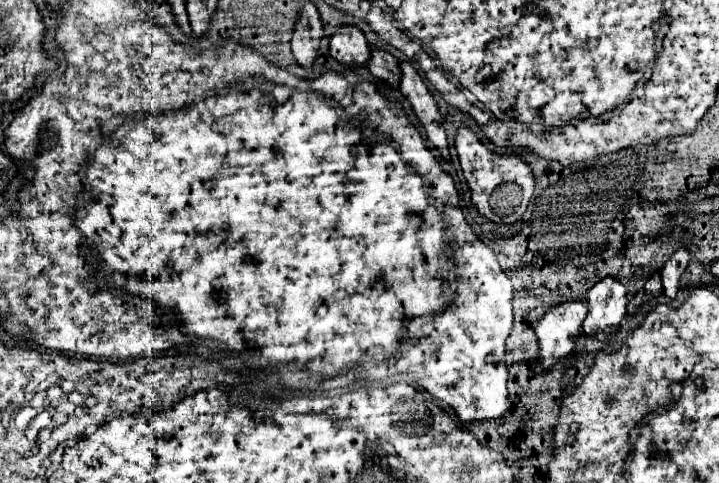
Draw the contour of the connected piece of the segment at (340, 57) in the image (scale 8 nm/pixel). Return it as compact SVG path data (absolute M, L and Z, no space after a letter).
M344 26L338 28L334 36L330 36L330 56L354 70L368 64L370 44L356 26Z

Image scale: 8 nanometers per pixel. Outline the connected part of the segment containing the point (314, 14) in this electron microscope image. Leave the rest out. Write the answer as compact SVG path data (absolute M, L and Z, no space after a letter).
M308 2L300 14L296 30L292 32L292 52L300 66L312 68L314 60L318 58L320 40L324 38L324 26L320 22L318 10L312 2Z

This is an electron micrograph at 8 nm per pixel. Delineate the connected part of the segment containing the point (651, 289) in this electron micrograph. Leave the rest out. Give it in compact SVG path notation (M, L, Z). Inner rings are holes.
M654 272L654 274L648 278L648 282L646 282L646 286L644 286L644 292L652 294L652 296L662 294L662 282L660 282L660 274L658 274L658 272Z

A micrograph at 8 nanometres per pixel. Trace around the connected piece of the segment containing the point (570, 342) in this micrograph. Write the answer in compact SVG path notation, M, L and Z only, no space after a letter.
M568 302L550 308L536 326L538 338L538 366L536 374L548 372L554 364L574 354L576 338L582 336L582 322L586 318L586 304Z

